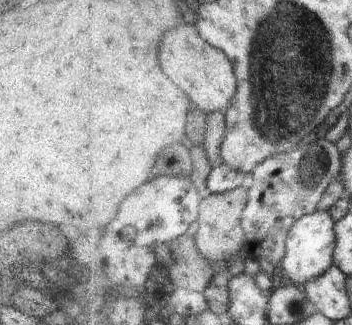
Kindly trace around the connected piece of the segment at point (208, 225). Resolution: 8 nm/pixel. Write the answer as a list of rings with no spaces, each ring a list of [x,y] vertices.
[[[250,185],[236,188],[227,194],[213,194],[205,198],[201,208],[201,224],[199,227],[199,248],[211,260],[227,260],[235,254],[244,255],[246,230],[243,217],[250,199]]]

